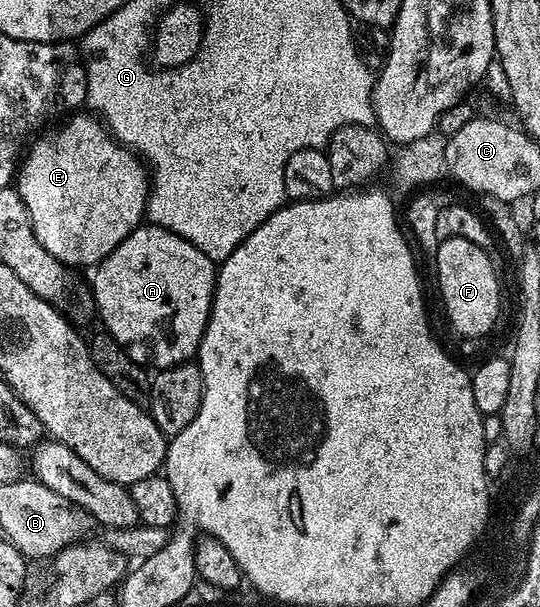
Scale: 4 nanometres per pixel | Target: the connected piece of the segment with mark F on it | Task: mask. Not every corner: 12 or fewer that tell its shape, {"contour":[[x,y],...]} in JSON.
{"contour":[[439,241],[432,261],[451,327],[484,336],[502,309],[495,258]]}

